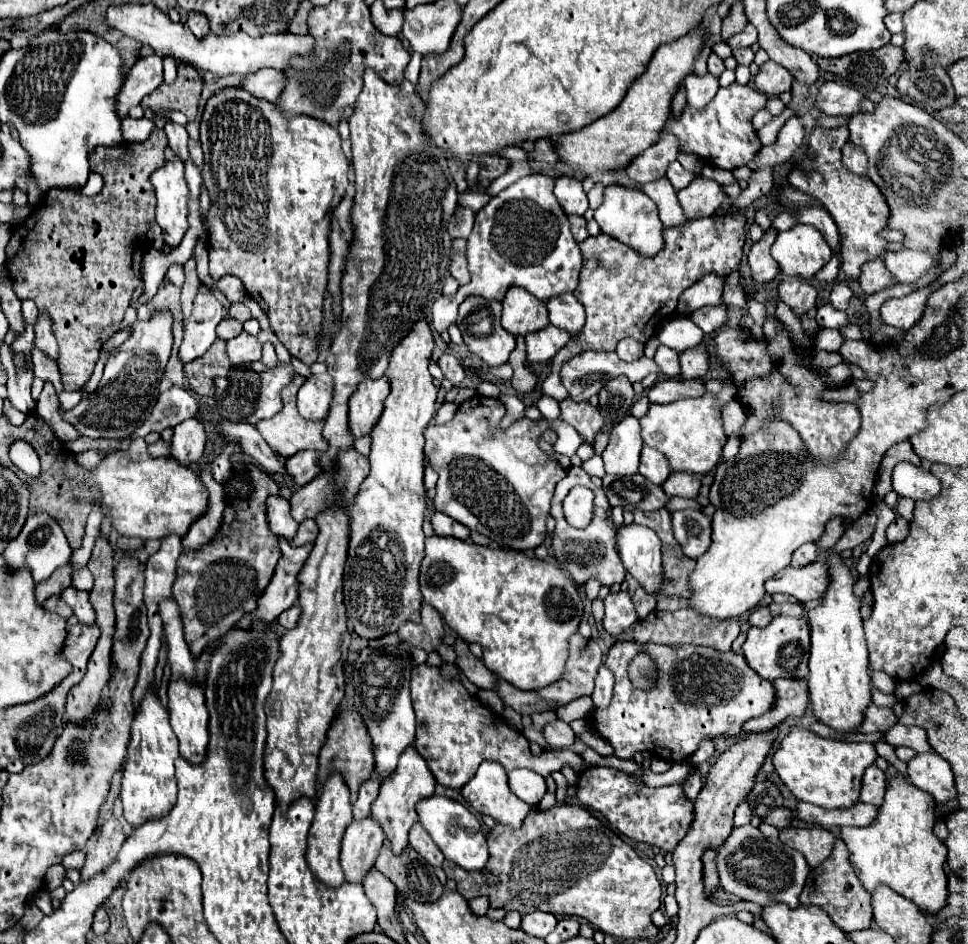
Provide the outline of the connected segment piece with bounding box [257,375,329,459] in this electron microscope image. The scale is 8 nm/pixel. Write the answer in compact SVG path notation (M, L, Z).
M295 375L295 379L293 379L293 383L291 385L287 385L281 393L283 393L283 401L285 401L285 405L283 405L283 409L275 415L275 417L271 417L271 419L265 419L265 421L261 421L259 425L257 425L257 431L263 435L263 439L275 449L275 453L277 455L281 455L281 457L291 457L291 455L295 455L295 453L299 453L299 451L303 451L303 449L315 449L315 451L327 451L329 449L329 443L327 443L327 439L323 437L323 421L325 419L319 419L319 421L309 421L309 419L305 419L305 417L301 417L299 415L299 411L297 411L297 391L299 391L299 387L301 387L301 383L305 381L305 377L301 377L301 375Z

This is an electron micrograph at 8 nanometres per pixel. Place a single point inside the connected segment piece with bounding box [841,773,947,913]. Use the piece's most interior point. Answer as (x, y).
(899, 849)

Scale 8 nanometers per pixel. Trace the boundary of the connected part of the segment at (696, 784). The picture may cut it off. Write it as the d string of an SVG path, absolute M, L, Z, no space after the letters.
M695 771L695 773L685 781L685 785L683 785L685 795L687 795L691 801L697 799L697 793L701 791L701 787L703 787L703 781L701 781L701 777L699 777L699 771Z

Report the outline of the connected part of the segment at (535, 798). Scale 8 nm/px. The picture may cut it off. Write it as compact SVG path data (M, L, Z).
M515 769L509 773L509 789L527 805L537 805L547 787L545 787L545 779L541 775L537 775L535 771L529 769Z

